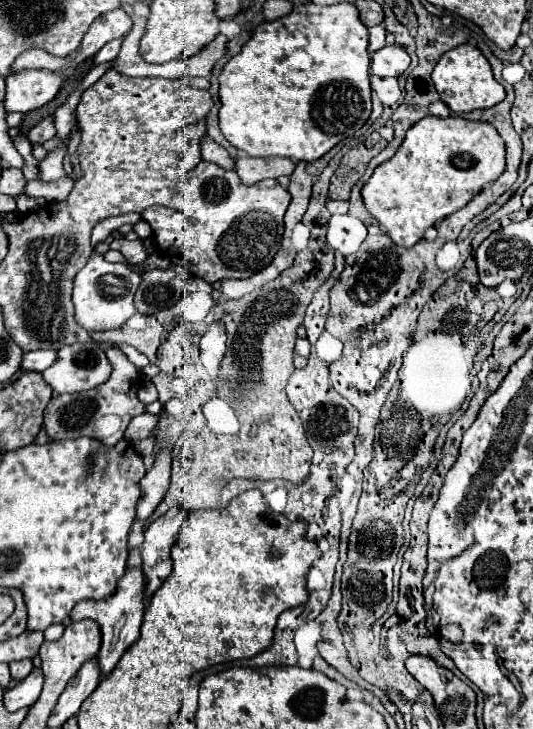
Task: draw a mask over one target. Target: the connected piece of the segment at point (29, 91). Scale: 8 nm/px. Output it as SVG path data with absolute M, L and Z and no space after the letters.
M21 69L7 77L5 109L27 113L53 101L63 85L63 77L51 69Z

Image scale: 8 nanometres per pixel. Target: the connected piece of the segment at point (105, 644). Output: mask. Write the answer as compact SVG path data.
M141 565L127 569L127 573L119 579L117 589L113 595L105 599L83 599L79 601L71 611L71 621L81 619L93 619L101 629L101 649L99 649L99 665L101 673L109 675L113 667L117 665L119 657L125 653L127 647L131 647L139 639L139 627L145 613L145 575Z

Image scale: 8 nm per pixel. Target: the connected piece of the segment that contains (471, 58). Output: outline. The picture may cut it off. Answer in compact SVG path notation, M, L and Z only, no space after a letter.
M469 43L459 45L447 51L433 69L433 83L441 97L441 101L455 113L469 113L473 109L489 109L505 99L505 89L495 81L489 61L481 55L481 51Z

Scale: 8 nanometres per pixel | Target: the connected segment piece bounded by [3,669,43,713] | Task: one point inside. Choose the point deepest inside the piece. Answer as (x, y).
(25, 693)

